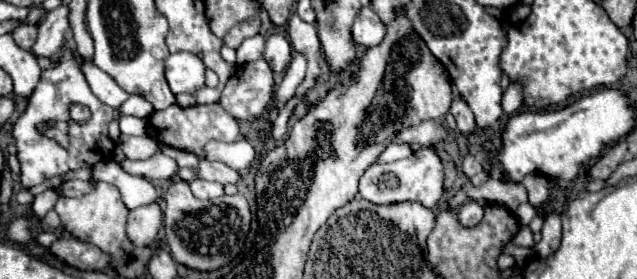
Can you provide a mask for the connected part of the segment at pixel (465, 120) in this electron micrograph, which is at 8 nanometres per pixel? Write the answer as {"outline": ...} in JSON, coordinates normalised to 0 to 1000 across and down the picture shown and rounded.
{"outline":[[[713,351],[706,401],[713,409],[713,423],[716,423],[716,444],[719,444],[719,466],[722,466],[722,473],[728,473],[728,480],[732,480],[732,473],[744,466],[747,437],[744,437],[741,394],[735,387],[735,373],[732,373],[725,351]]]}

